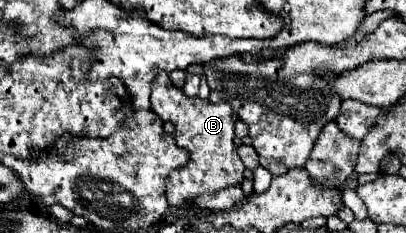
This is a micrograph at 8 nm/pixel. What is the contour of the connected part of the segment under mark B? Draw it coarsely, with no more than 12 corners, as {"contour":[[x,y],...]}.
{"contour":[[169,74],[151,110],[191,154],[167,178],[171,206],[241,186],[239,116],[227,102],[185,96]]}

